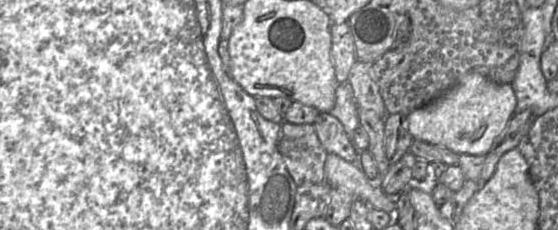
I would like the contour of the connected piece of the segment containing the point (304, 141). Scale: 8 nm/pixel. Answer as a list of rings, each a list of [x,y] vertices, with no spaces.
[[[281,123],[277,148],[298,187],[325,181],[328,153],[318,139],[313,124]]]

